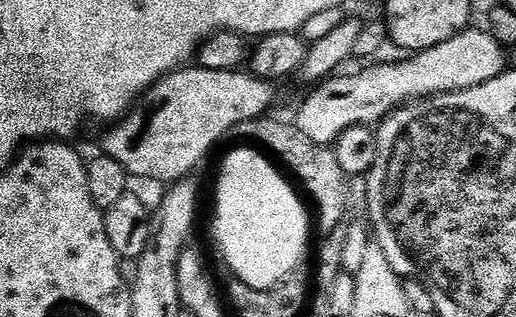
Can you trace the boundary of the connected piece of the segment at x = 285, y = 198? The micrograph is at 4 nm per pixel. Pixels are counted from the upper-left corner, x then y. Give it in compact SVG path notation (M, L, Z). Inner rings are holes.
M233 150L226 156L217 178L217 215L213 218L213 234L226 264L233 269L232 277L251 288L266 290L279 284L296 266L306 261L309 214L300 196L289 187L288 180L263 155L253 150Z

